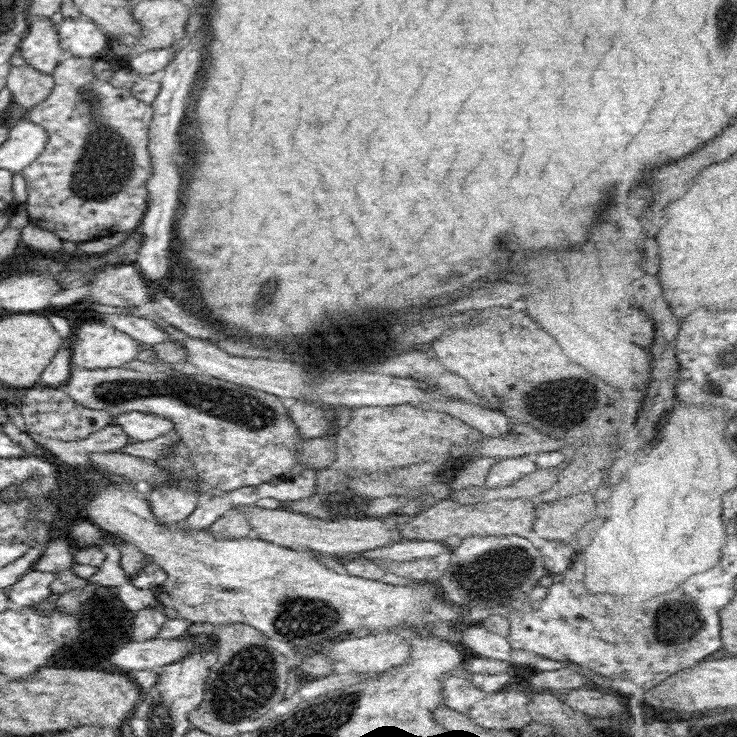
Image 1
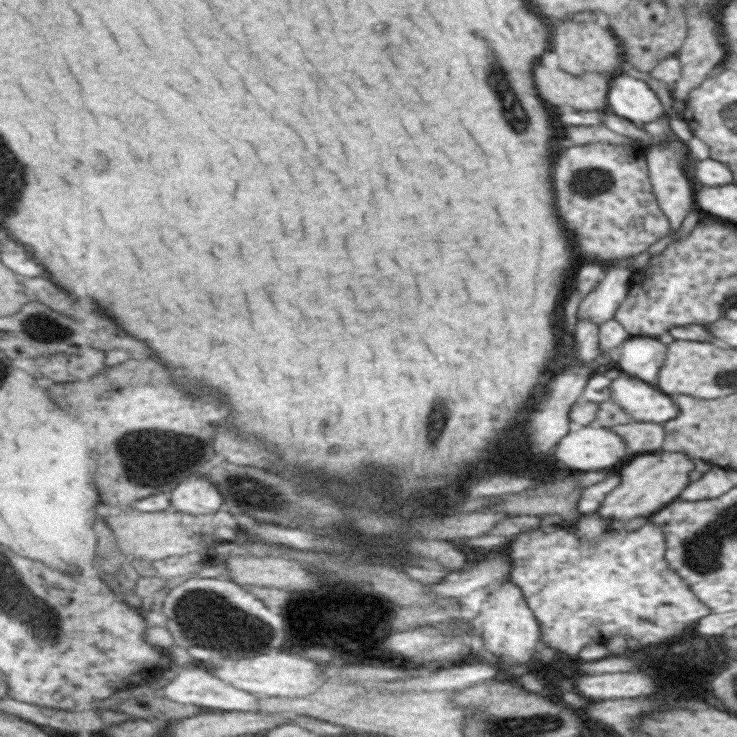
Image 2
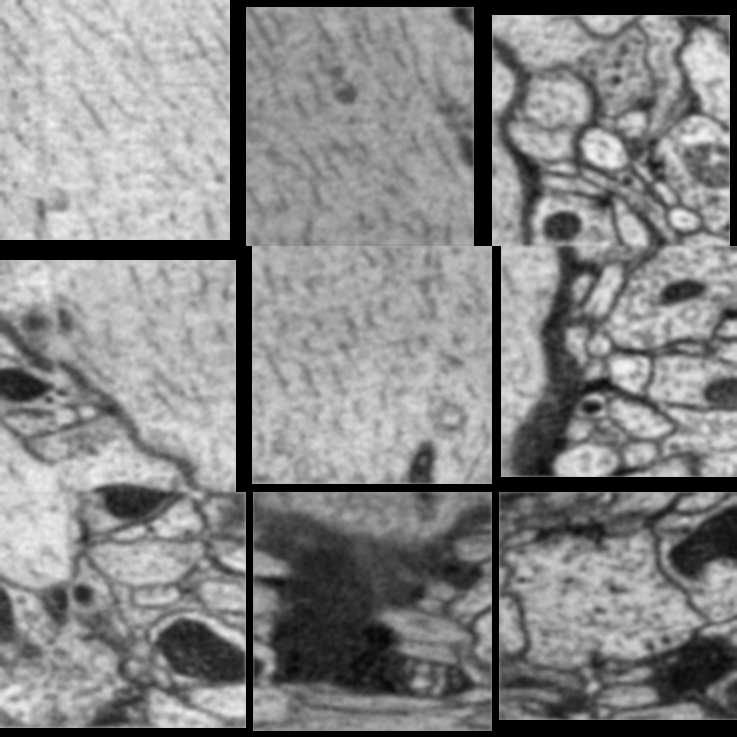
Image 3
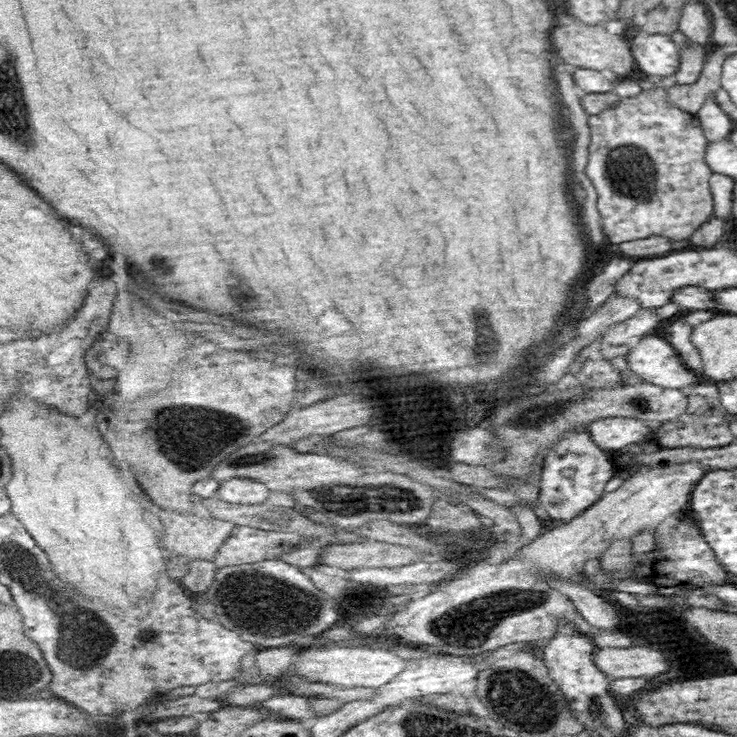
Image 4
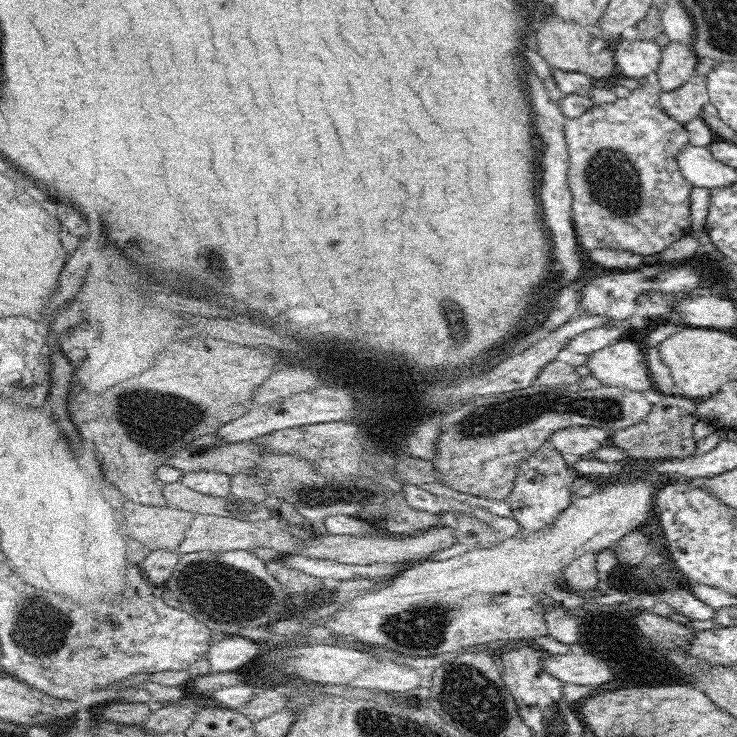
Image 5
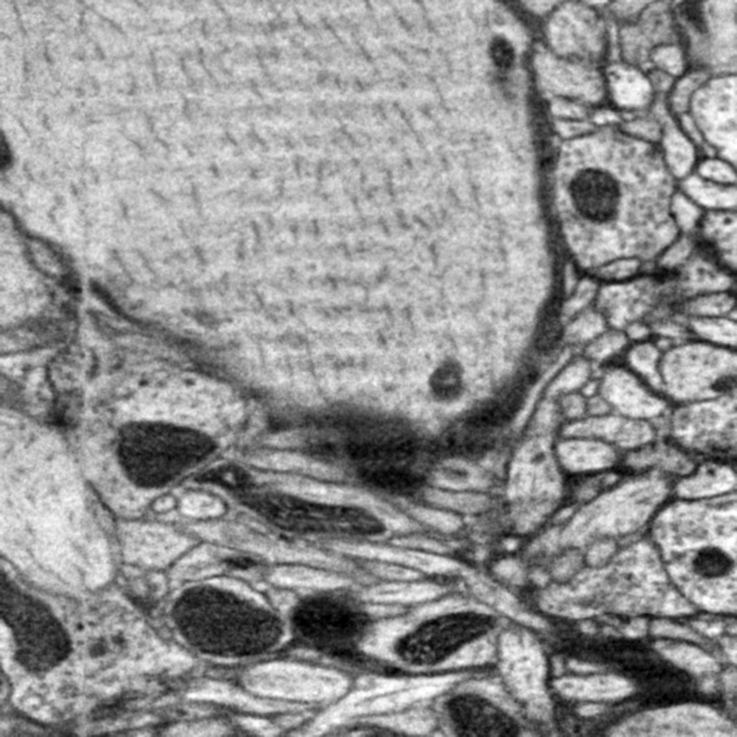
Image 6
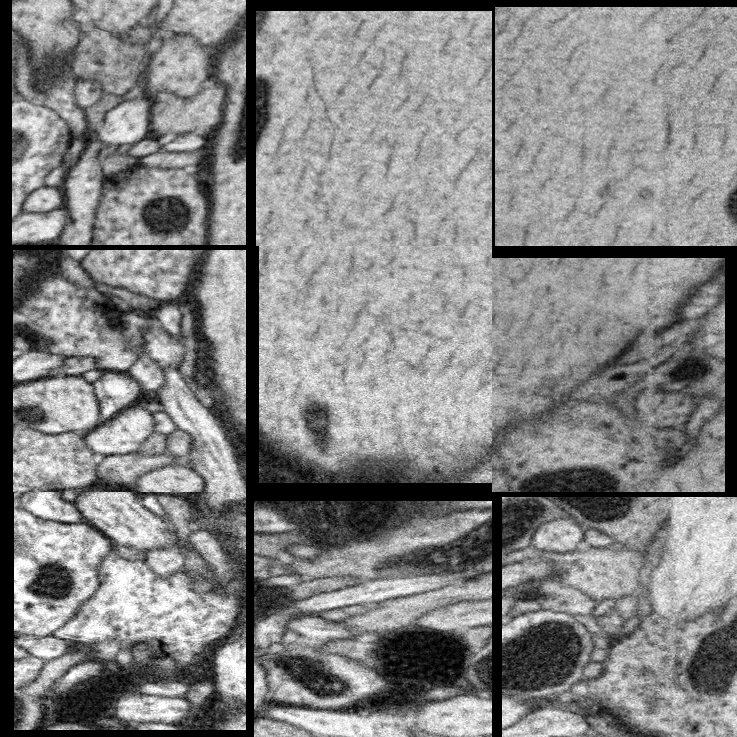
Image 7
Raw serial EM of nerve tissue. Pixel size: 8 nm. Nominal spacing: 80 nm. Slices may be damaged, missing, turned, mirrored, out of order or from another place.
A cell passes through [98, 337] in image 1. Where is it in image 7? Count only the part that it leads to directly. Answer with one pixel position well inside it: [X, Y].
[121, 435]

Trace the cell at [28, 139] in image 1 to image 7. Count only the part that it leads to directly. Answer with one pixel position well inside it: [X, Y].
[29, 228]

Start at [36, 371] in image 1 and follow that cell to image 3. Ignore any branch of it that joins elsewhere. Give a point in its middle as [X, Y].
[703, 383]

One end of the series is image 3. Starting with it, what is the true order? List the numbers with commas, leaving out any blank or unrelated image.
3, 2, 7, 6, 4, 5, 1

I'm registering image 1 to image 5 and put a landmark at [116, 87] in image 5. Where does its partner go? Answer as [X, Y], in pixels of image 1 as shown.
[602, 73]

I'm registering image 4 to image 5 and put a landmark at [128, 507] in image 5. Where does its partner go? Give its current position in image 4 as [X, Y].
[166, 523]

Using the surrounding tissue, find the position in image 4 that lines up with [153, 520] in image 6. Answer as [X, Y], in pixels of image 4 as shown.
[193, 505]

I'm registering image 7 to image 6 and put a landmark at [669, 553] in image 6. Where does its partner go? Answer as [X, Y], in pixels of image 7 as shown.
[90, 575]

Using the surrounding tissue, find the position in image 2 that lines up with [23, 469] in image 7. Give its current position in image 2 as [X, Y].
[735, 435]

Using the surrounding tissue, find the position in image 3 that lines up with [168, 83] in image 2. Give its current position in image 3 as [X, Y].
[127, 117]

